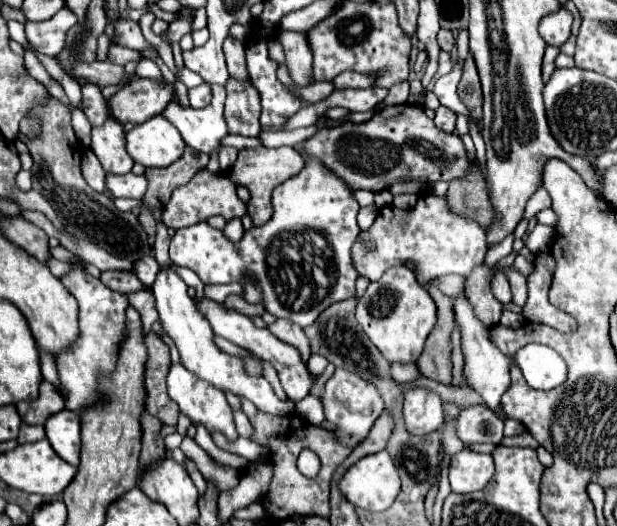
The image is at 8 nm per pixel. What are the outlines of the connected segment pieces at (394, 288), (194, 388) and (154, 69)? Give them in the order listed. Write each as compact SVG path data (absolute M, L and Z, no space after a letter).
M405 266L387 270L377 282L371 282L365 294L357 300L355 318L363 332L377 346L389 362L415 362L425 346L427 336L435 328L435 302L423 286L417 284L415 274Z
M171 364L169 376L167 376L167 388L169 388L169 396L179 404L179 410L191 420L193 426L205 426L209 434L213 432L221 432L227 440L237 440L239 434L235 430L235 422L233 422L233 410L225 400L225 394L221 394L215 386L209 386L207 382L197 380L193 374L189 374L187 370L183 370L181 364Z
M143 58L143 70L137 70L137 74L143 76L143 78L151 78L151 80L161 80L161 82L165 82L159 66L157 66L153 60L149 60L149 58Z

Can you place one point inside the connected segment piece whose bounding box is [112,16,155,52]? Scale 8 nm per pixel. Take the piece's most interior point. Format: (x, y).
(128, 33)

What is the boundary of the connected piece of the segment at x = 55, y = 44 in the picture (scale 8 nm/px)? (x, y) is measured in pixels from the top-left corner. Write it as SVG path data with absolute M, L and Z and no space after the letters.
M64 6L49 20L25 22L27 40L31 42L31 46L37 52L41 52L45 56L55 56L61 52L61 48L65 44L67 30L77 23L77 16L67 6Z

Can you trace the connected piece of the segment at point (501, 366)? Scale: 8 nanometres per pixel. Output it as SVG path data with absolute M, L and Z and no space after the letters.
M461 294L455 300L455 318L457 326L461 330L461 348L465 354L465 368L463 368L463 378L465 382L481 394L485 404L497 412L501 406L501 394L509 386L509 360L499 352L499 349L489 338L490 327L485 326L476 316L472 306L469 306L465 294Z

